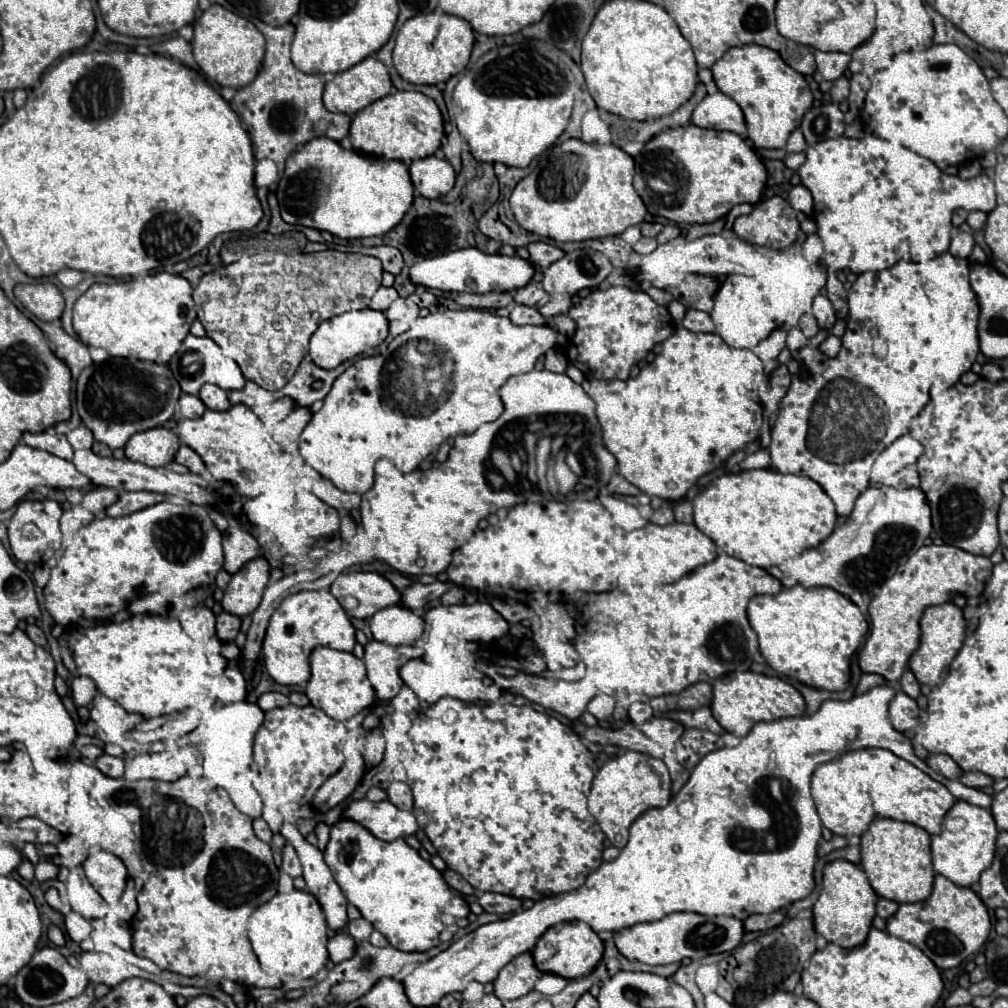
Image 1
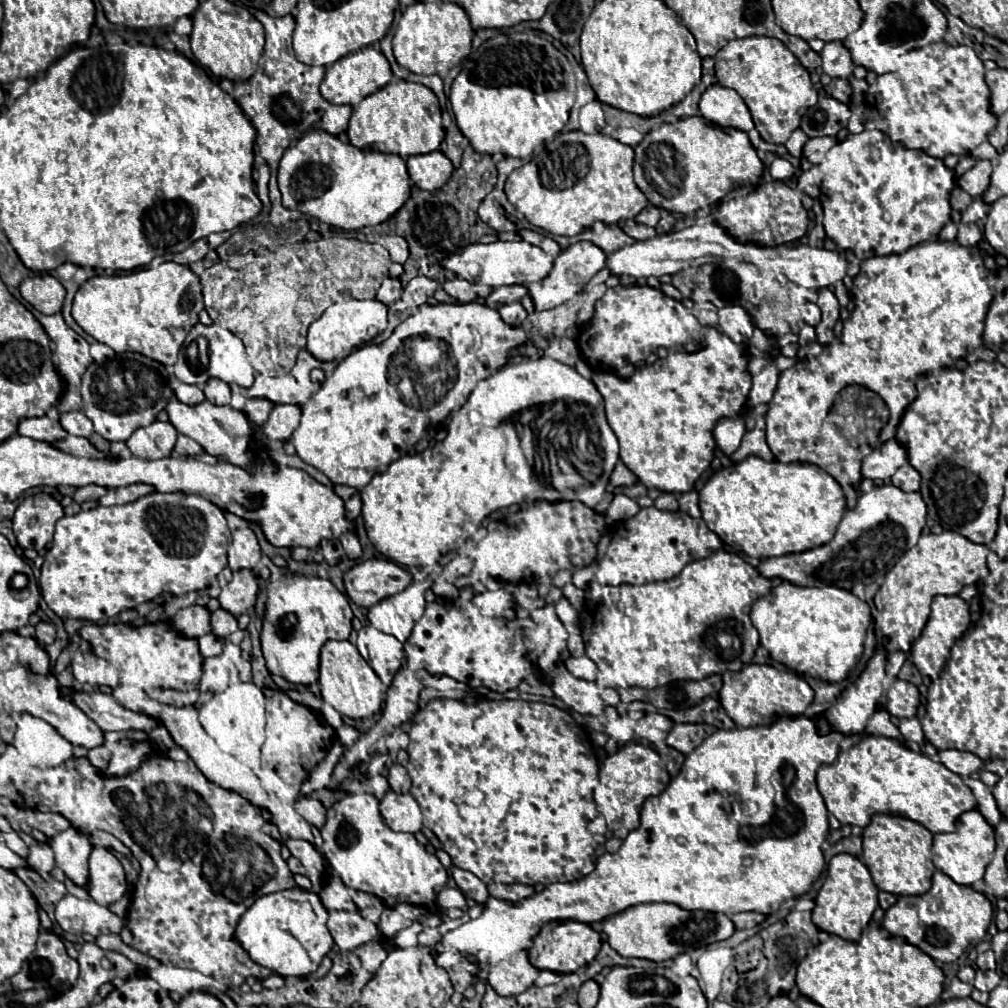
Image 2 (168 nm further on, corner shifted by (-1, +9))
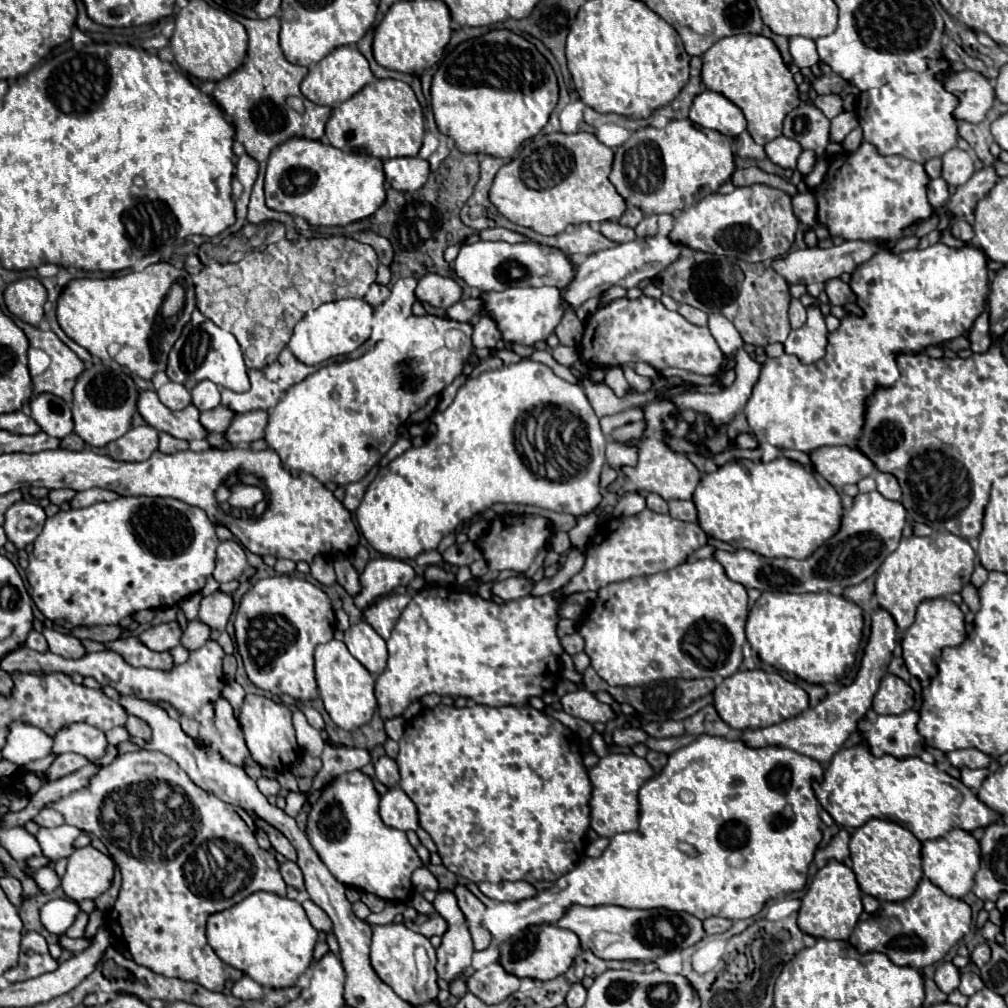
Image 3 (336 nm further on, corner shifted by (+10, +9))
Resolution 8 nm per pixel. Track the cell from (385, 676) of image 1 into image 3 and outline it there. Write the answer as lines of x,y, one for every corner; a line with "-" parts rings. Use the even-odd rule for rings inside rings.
360,621
356,625
352,625
346,633
344,633
344,643
348,647
348,651
372,673
372,675
380,675
386,667
386,659
388,659
388,651
386,651
386,641
366,623

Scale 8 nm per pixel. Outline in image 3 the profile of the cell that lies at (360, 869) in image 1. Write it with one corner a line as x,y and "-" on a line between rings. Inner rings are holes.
350,771
334,779
322,797
312,805
306,835
322,863
344,885
384,897
386,901
406,903
412,891
412,873
424,867
406,833
390,829
378,815
380,795
362,771

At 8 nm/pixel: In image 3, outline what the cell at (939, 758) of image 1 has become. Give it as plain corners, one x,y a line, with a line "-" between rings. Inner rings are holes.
958,749
958,751
950,751
950,753
946,753
946,759
956,769
962,769
962,767
978,769
978,767
990,767
992,765
992,759
988,755
984,755
982,751
978,751
978,749

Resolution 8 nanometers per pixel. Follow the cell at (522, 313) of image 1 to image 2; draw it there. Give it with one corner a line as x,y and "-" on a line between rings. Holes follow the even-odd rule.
511,303
511,305
503,305
499,309
499,315
501,319
511,325
511,327
523,327
525,319
527,319
527,311
519,305
519,303

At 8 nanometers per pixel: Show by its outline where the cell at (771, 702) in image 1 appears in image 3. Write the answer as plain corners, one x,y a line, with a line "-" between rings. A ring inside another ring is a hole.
754,669
754,671
738,671
732,677
726,677
714,689
714,705
724,723
728,723
732,729
742,731
742,729
770,727
802,713
808,707
808,695
804,689
786,681
778,673
766,673
762,669

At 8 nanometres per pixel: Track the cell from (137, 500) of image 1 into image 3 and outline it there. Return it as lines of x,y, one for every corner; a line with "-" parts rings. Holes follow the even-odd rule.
86,489
86,491
76,493
76,497
70,501
70,505
74,509
78,509
78,507
94,505
96,501
114,501
116,497
118,497
118,493
112,493
110,489

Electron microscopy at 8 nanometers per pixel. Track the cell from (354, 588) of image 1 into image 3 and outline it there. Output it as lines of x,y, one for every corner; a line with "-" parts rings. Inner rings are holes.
378,557
368,561
366,569
360,573
360,593
354,595
356,607
364,609
372,599
406,585
406,581
410,583
414,575
414,569
400,559

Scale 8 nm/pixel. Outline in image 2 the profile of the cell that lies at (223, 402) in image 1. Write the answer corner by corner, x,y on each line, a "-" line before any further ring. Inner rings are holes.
209,379
205,385
203,385
203,393
205,393
205,399
211,401
213,405
229,405
229,399
231,399
231,389
225,381
221,379

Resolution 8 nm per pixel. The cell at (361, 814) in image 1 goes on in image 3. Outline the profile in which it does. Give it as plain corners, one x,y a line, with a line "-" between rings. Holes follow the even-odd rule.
392,787
392,789
386,791
386,795
382,795
380,817
382,817
384,825
388,825
392,829
400,829
400,831
418,829
416,805
398,787

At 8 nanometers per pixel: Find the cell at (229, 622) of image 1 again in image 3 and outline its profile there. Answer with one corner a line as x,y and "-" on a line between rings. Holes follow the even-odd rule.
194,619
188,623
188,627
184,629
184,635
182,635
182,645
188,647
190,651
202,647
208,639
210,639
210,633
212,629
208,629
208,625
204,625
200,619

